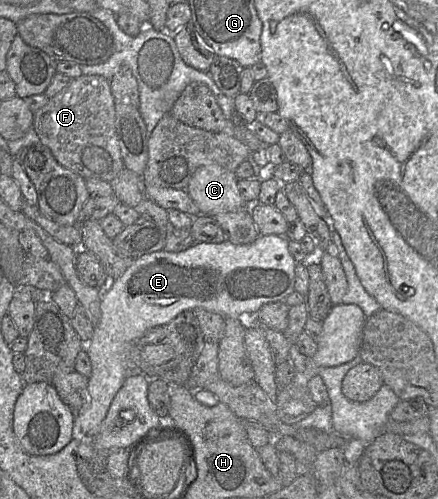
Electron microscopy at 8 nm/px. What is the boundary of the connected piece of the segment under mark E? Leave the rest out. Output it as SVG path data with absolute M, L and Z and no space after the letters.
M260 235L253 243L246 245L234 244L229 240L221 243L196 242L181 252L163 249L134 260L107 291L102 291L101 317L85 345L92 371L88 377L88 401L75 412L77 432L88 439L99 433L110 404L127 377L129 350L134 343L139 343L149 328L166 325L179 313L195 308L215 312L226 318L247 319L267 303L284 301L295 291L296 261L288 250L288 244L289 240L285 236Z

